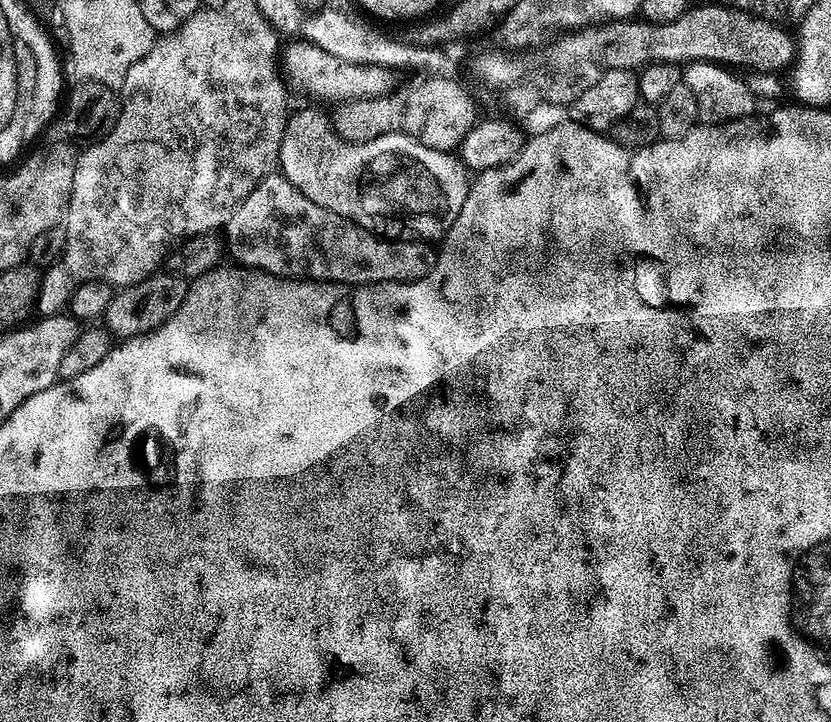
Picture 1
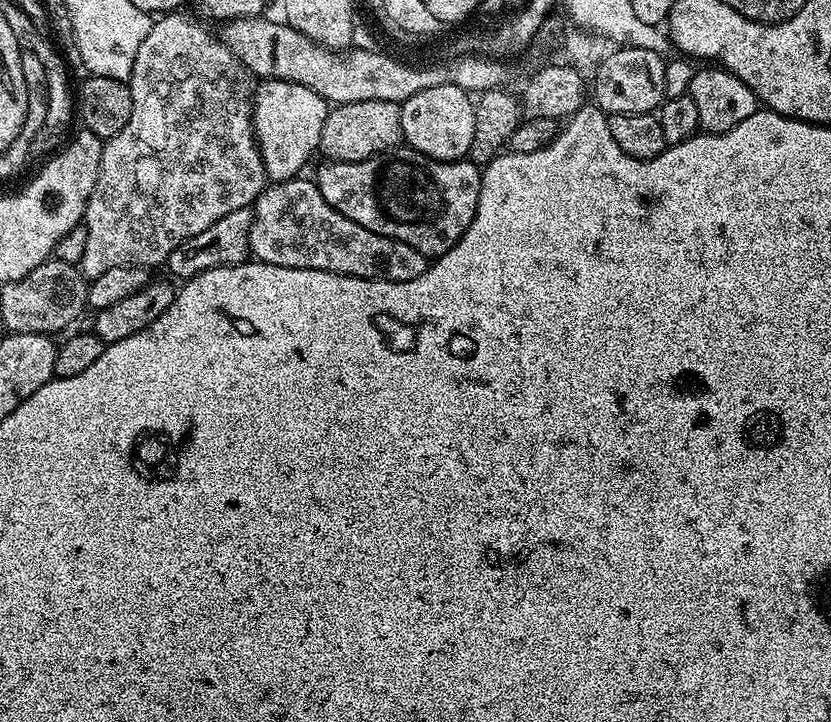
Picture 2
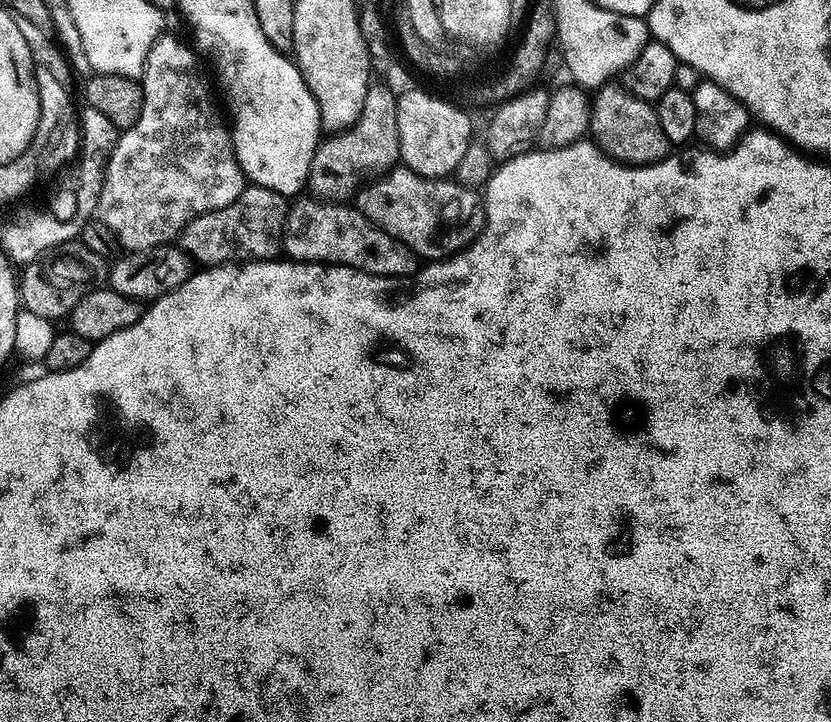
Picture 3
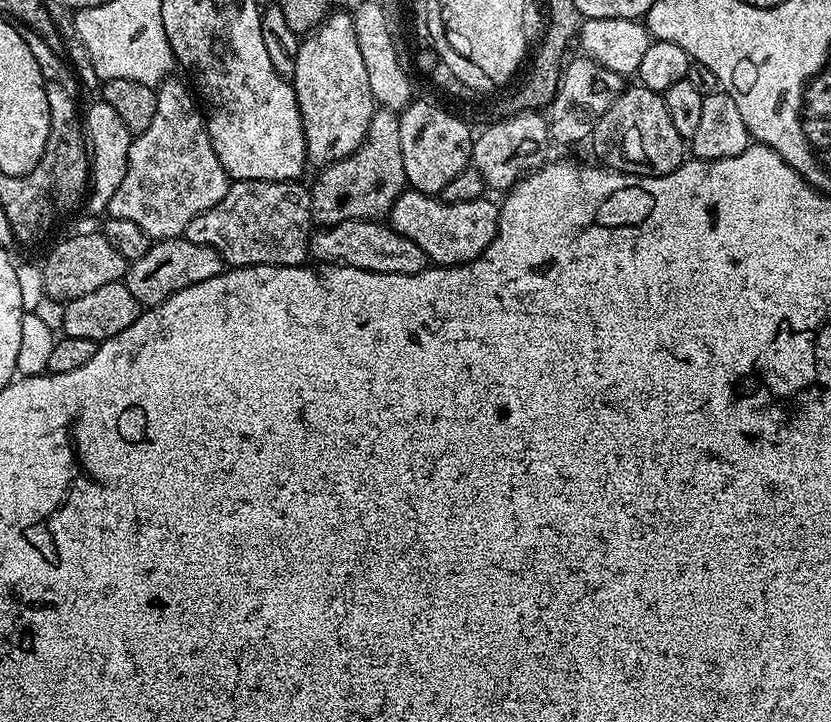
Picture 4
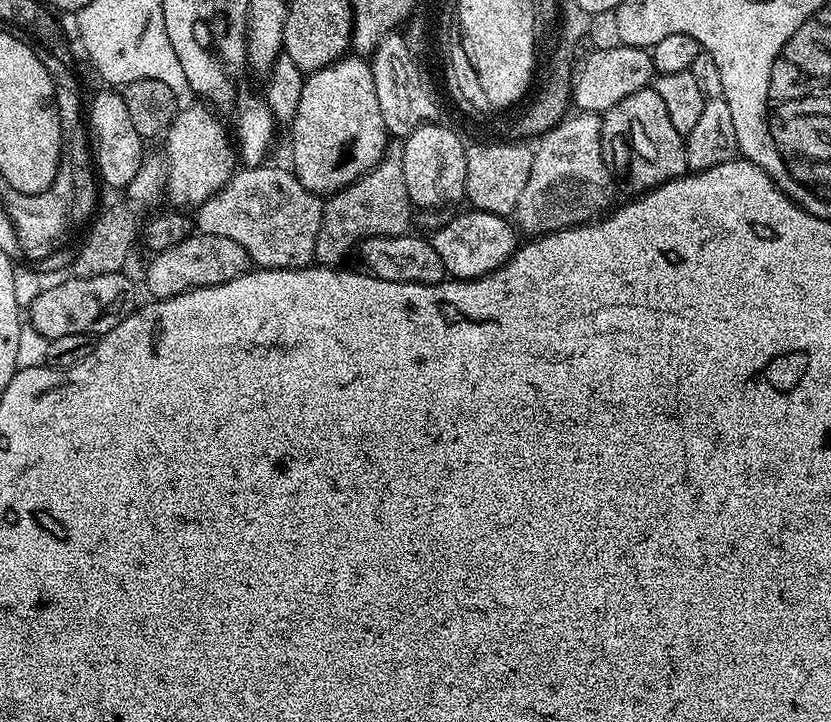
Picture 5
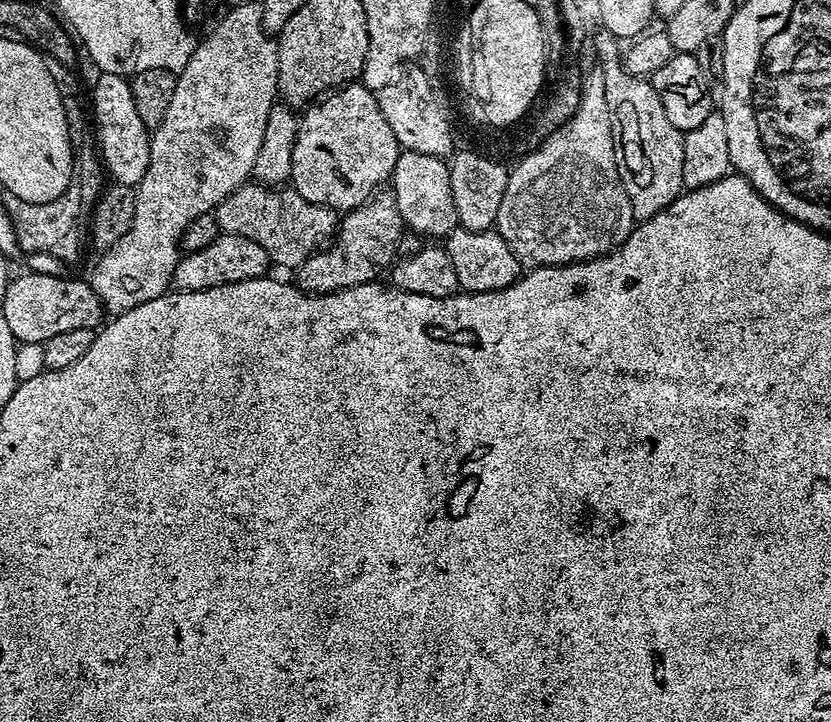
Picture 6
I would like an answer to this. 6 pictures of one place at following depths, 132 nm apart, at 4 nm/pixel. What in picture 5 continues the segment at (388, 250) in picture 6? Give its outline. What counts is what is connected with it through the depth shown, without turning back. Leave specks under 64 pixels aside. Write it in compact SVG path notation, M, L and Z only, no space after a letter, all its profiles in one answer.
M392 142L384 149L384 156L366 174L341 192L331 193L324 200L324 213L318 230L315 263L320 266L340 266L348 251L370 236L403 236L413 223L414 205L406 194L406 178L402 175L403 143Z

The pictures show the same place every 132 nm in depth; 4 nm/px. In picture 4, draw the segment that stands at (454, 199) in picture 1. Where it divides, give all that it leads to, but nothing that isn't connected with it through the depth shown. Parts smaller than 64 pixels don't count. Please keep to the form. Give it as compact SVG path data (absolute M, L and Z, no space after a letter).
M405 190L394 202L390 213L390 227L398 234L410 238L410 242L422 246L433 265L468 264L477 260L489 248L500 225L497 201L488 199L448 204L426 192Z

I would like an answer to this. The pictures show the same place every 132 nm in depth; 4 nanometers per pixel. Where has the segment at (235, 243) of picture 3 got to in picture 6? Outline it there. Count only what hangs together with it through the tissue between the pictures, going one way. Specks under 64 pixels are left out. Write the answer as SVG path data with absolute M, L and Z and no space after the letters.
M255 182L235 188L215 210L221 233L250 238L266 250L273 265L281 264L295 270L306 258L320 251L338 231L338 213L332 209L306 202L291 186L265 186Z

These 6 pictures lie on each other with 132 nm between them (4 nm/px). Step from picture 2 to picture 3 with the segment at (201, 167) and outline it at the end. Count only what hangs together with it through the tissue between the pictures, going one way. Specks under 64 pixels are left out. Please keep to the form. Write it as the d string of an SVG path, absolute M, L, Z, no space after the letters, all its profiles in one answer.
M161 34L157 37L146 54L144 75L140 80L140 88L144 91L142 114L138 114L138 122L134 122L132 128L123 129L119 133L108 168L104 171L104 185L102 186L102 194L98 198L98 206L96 207L95 219L102 225L105 233L113 241L116 239L124 247L123 251L128 254L145 252L151 248L163 248L171 245L179 237L180 233L183 232L186 225L194 222L194 218L198 218L207 212L222 210L222 206L230 206L230 202L234 202L234 198L241 196L246 187L246 177L243 169L240 168L240 162L236 157L236 150L232 145L232 133L225 117L222 115L221 105L218 103L218 100L218 105L216 105L216 100L212 97L212 88L208 85L208 80L204 77L203 70L196 65L197 53L191 47L188 49L178 37L168 35Z

